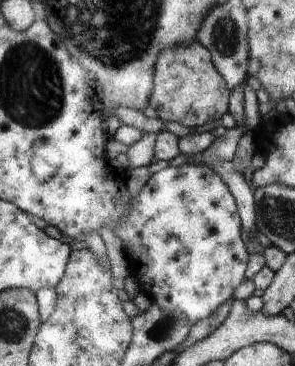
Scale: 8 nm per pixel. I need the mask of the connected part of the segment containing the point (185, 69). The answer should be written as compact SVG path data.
M195 41L188 46L175 46L163 51L156 59L155 86L149 107L153 108L164 122L177 121L185 127L197 127L207 121L220 121L227 113L229 90L224 76L212 62L212 54L208 48Z

